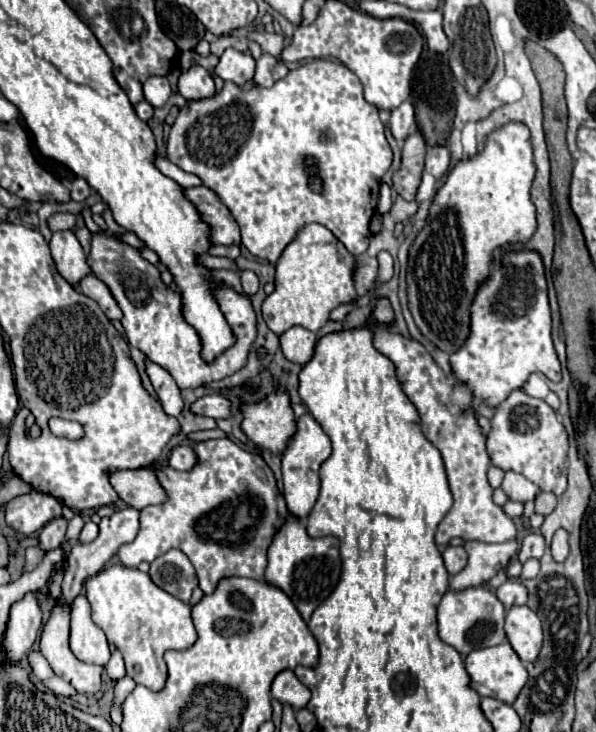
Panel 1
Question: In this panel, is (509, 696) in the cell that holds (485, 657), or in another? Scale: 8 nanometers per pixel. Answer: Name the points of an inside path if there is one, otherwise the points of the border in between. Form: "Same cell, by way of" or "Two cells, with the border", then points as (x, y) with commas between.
Same cell, by way of (493, 682)

